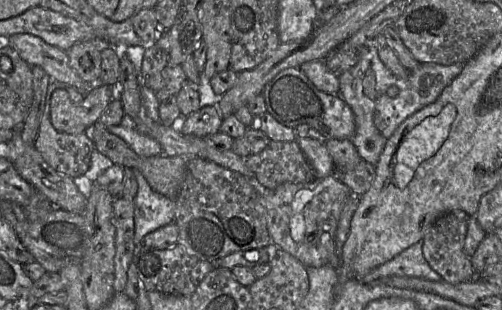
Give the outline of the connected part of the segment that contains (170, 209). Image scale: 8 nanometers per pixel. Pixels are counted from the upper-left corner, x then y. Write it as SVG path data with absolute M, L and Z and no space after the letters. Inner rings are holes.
M130 168L138 189L134 199L134 243L142 245L145 235L174 222L175 201L152 190L142 173Z

